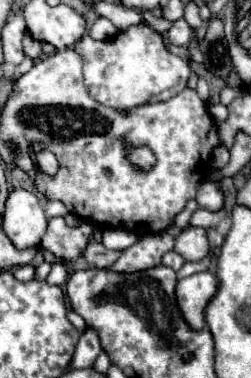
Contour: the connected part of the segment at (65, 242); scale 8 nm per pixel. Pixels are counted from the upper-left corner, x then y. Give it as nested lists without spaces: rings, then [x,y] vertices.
[[[62,217],[48,221],[48,231],[42,237],[42,249],[52,251],[62,261],[72,261],[82,255],[88,245],[88,237],[96,227],[82,221],[78,227],[68,227]]]

